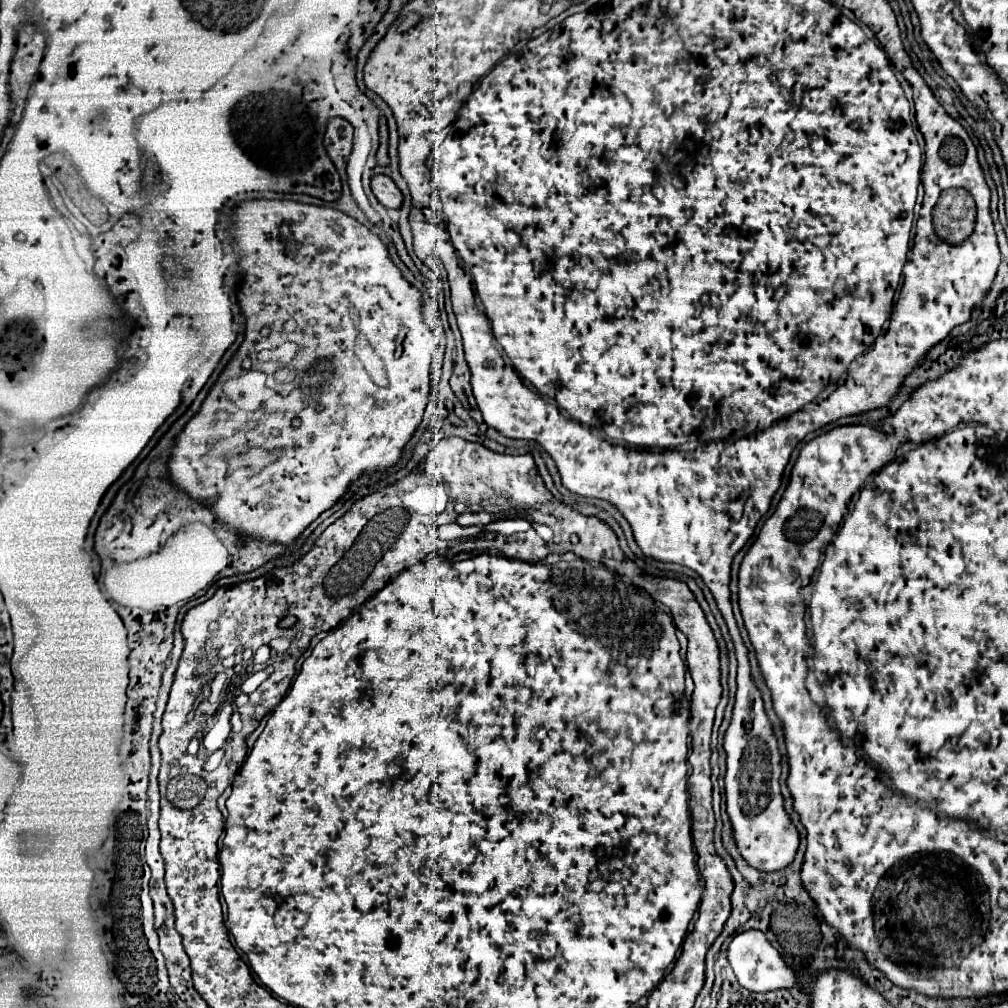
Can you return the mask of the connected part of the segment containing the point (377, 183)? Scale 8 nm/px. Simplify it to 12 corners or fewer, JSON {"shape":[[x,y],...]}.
{"shape":[[386,175],[372,177],[372,193],[388,209],[402,205],[402,193]]}

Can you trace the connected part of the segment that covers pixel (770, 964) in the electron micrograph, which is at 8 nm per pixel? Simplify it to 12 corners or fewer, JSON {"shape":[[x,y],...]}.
{"shape":[[758,929],[726,951],[738,983],[754,993],[794,987],[794,969]]}

